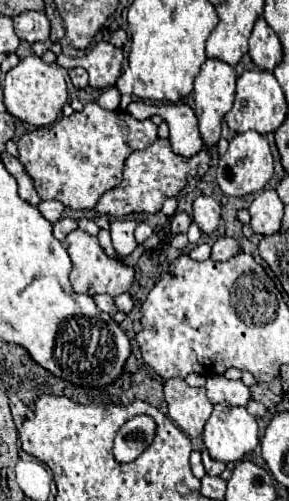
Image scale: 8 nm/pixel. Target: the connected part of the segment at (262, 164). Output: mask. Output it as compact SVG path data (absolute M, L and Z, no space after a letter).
M255 130L237 134L229 142L229 150L221 156L217 166L217 184L227 196L245 196L251 192L259 192L273 176L273 156L269 150L269 142Z

